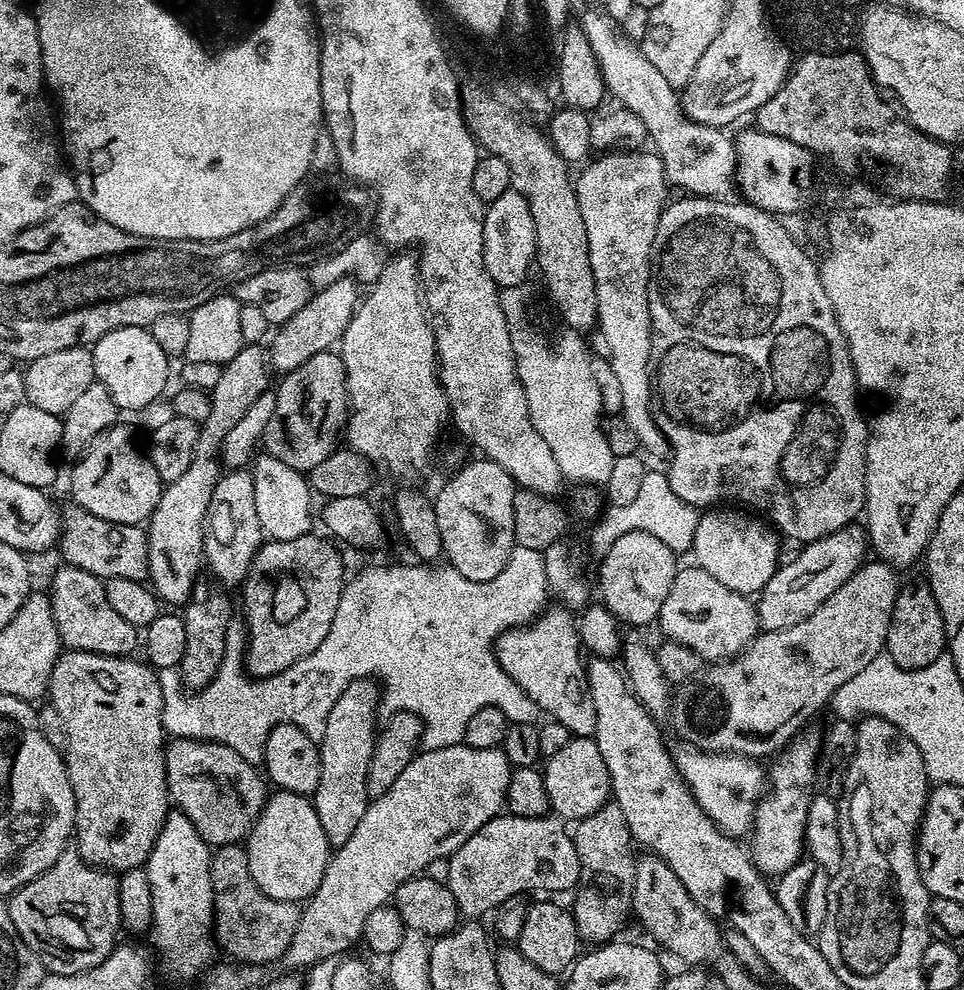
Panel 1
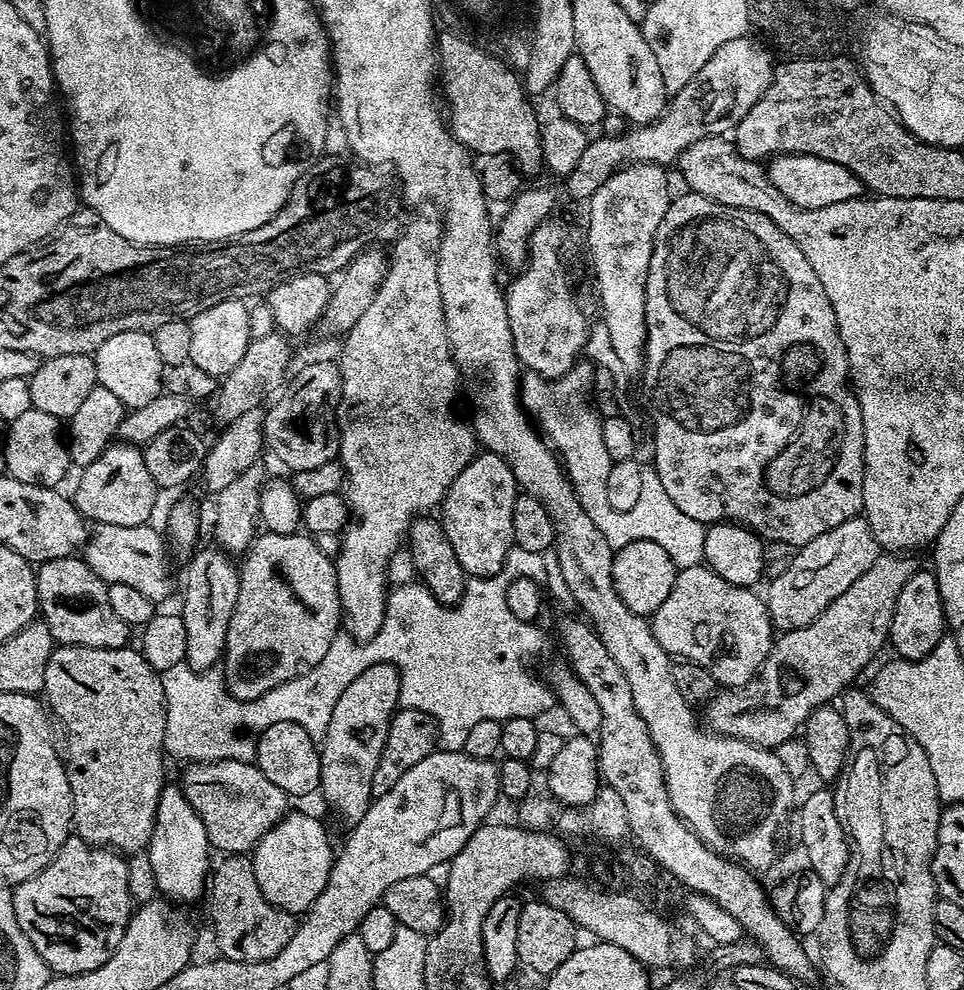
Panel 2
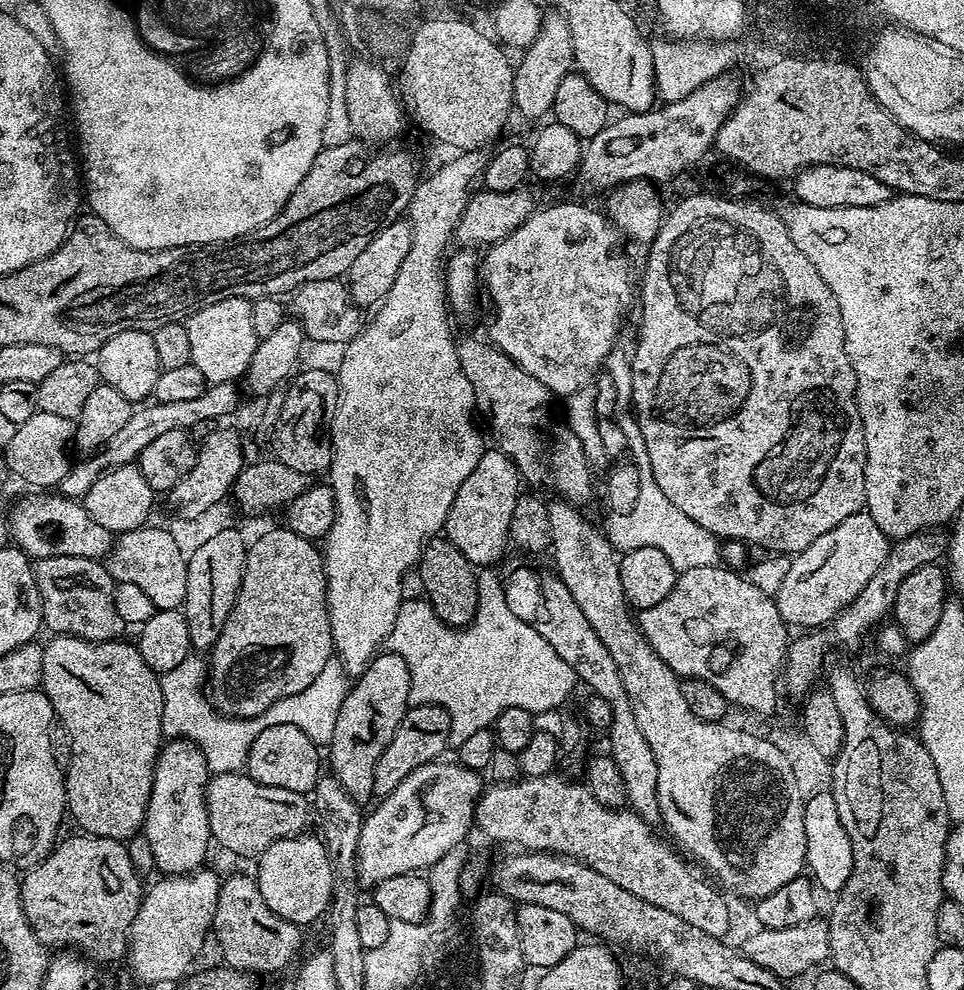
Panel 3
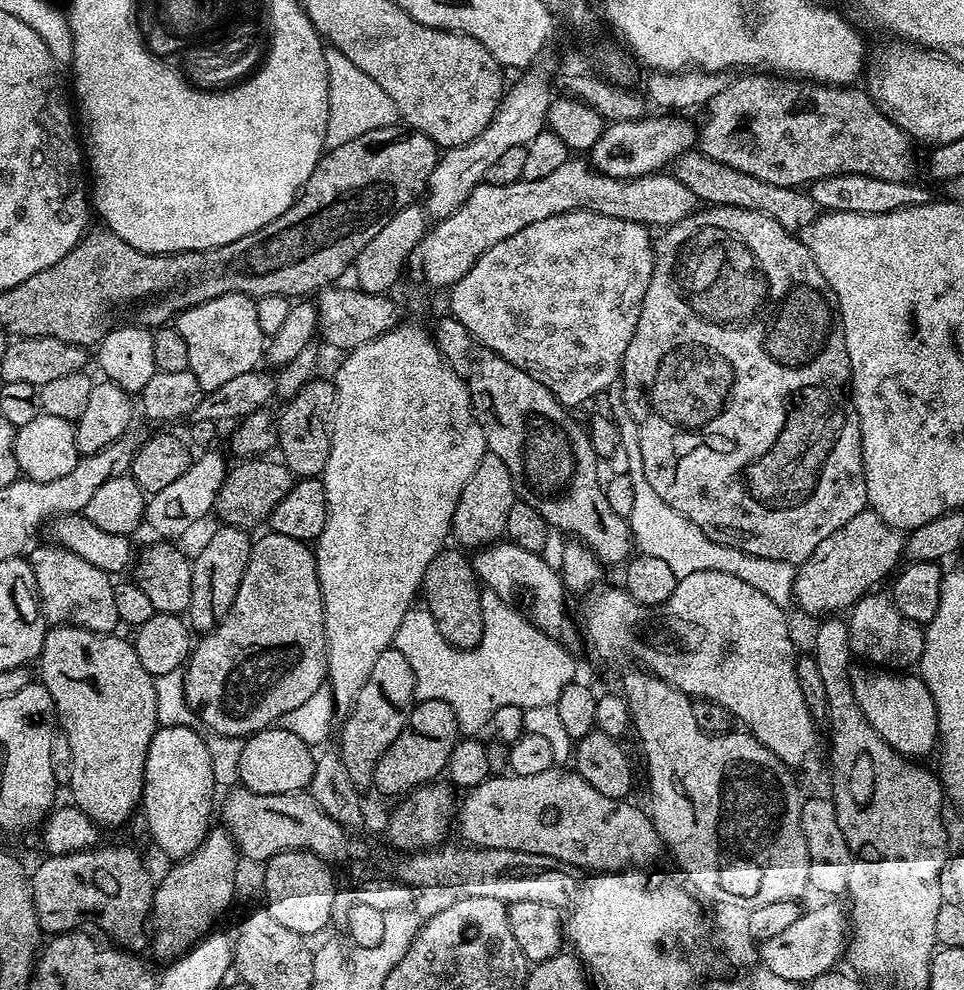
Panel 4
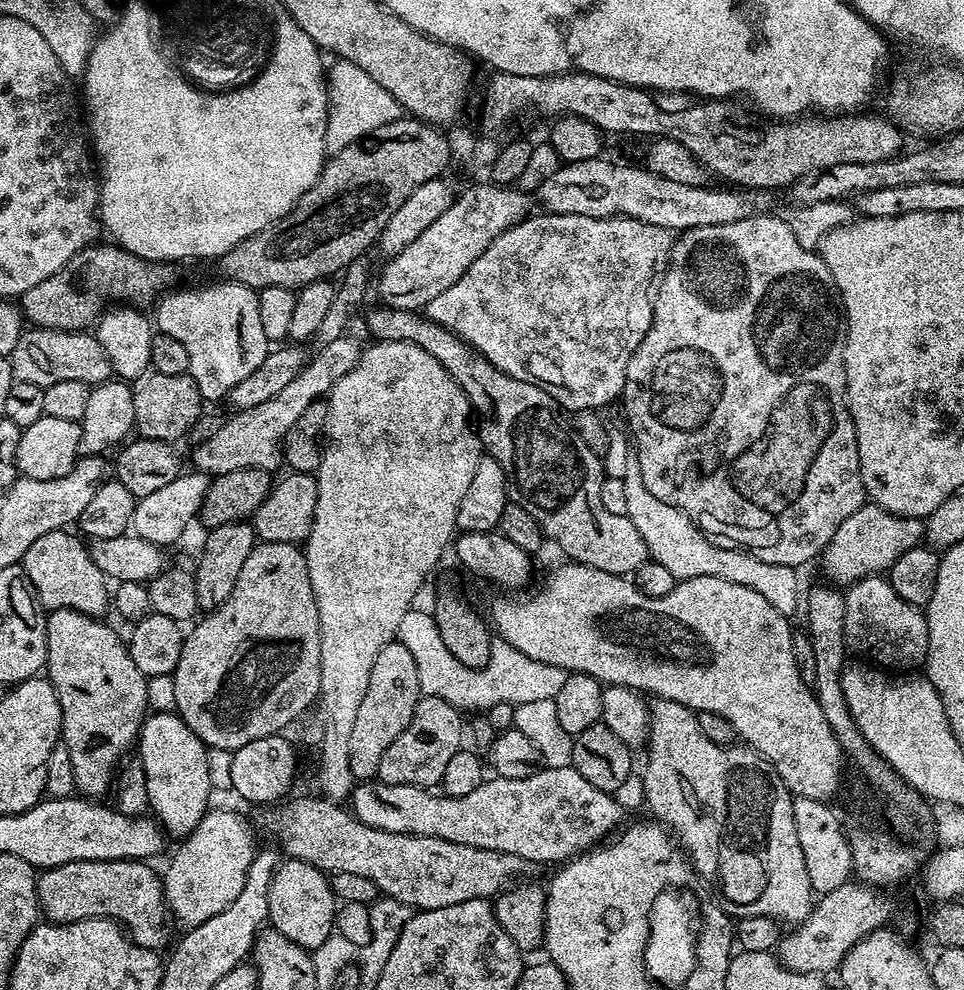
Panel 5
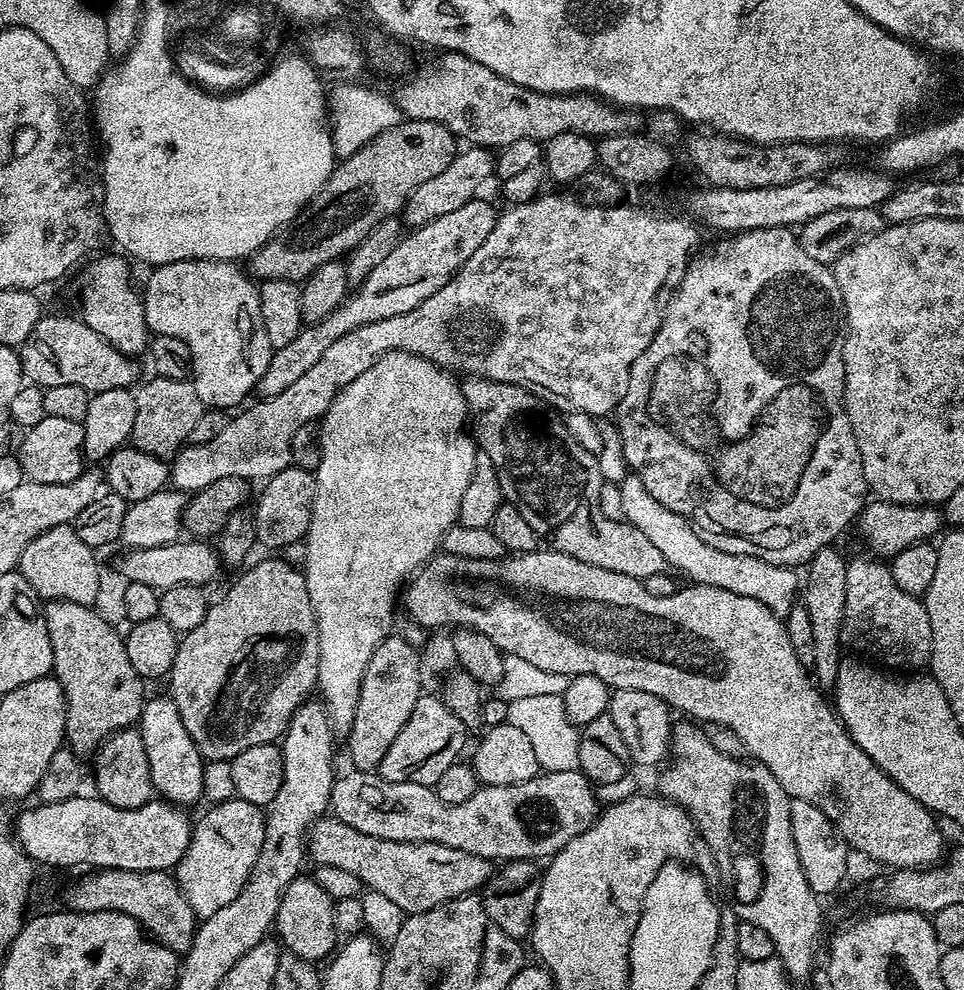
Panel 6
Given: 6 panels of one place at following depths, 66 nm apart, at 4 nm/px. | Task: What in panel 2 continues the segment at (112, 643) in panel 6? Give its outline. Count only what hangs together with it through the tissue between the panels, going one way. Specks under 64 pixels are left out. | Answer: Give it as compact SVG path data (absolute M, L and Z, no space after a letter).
M62 644L53 647L50 662L46 662L42 696L51 715L63 722L68 731L66 767L75 835L97 848L111 848L121 854L143 853L154 831L158 802L166 783L166 706L161 673L156 672L143 654L132 646L106 650Z

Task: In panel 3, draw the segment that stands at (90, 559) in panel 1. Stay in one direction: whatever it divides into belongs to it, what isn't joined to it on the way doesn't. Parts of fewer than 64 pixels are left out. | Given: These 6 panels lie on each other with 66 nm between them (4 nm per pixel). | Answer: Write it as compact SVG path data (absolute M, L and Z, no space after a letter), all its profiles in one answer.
M152 527L119 533L113 539L112 550L106 557L107 570L116 584L130 582L133 586L139 586L150 597L150 602L154 602L157 610L180 608L186 598L188 561L182 550L178 550L167 527Z

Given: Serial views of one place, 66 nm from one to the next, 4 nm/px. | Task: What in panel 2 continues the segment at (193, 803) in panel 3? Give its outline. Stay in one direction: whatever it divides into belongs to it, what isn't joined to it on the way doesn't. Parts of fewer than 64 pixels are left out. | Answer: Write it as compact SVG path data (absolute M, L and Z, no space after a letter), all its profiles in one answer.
M165 783L158 802L154 831L146 849L148 864L152 867L152 876L160 891L157 893L172 902L196 900L199 896L201 899L210 880L208 852L210 845L206 838L206 826L202 826L202 818L194 806L190 806L183 787L179 783Z

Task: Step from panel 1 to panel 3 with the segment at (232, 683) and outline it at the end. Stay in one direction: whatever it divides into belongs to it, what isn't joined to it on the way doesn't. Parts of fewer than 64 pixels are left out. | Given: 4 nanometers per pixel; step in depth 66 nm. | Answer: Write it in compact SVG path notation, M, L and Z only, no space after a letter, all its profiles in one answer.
M189 654L182 663L174 666L174 670L165 672L160 676L160 685L162 686L162 730L165 737L188 740L194 746L198 746L198 750L206 758L209 773L245 771L250 746L254 746L254 738L258 738L258 734L262 734L262 730L266 730L266 726L282 726L283 724L298 726L298 730L303 730L306 733L306 738L313 740L317 746L322 746L320 730L314 728L314 702L322 694L302 690L298 694L282 698L277 704L270 706L270 710L266 710L261 716L249 716L247 718L223 716L221 712L216 711L211 699L206 695L206 664L205 661L203 664L196 656L199 655Z

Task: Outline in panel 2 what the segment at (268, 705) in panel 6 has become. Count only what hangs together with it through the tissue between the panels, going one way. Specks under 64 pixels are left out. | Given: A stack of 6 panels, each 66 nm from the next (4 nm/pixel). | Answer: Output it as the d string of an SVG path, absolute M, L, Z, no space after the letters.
M264 530L255 537L247 548L247 551L243 553L242 559L244 559L244 564L241 563L239 565L240 585L238 586L238 602L234 606L234 614L230 618L230 626L226 634L226 646L224 647L224 655L222 657L224 682L234 698L238 698L239 700L257 700L258 698L262 698L262 694L266 694L270 690L274 690L278 686L282 686L286 682L298 678L303 672L309 672L314 666L318 666L318 662L322 662L322 658L326 658L326 650L330 650L330 642L334 642L334 638L341 631L342 613L340 610L336 565L333 557L320 552L319 546L311 539L315 540L308 534L287 536L286 534L276 534Z

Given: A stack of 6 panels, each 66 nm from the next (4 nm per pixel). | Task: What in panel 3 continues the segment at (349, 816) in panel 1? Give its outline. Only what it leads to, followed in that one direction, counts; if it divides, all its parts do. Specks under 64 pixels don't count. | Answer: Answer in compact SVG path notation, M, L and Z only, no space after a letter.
M384 650L372 657L366 670L361 676L355 677L354 683L344 696L334 722L332 740L326 746L326 760L327 763L328 760L332 763L331 775L336 776L338 782L342 782L342 790L346 790L346 794L350 794L350 798L361 806L367 805L367 800L373 799L374 766L378 766L378 758L382 758L382 750L390 746L390 738L394 738L402 718L408 712L411 694L410 666L406 666L406 658L391 650Z

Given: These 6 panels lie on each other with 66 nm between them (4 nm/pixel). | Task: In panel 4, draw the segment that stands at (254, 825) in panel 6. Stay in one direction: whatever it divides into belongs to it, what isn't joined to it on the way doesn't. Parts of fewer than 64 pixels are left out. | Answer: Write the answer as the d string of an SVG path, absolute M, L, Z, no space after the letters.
M216 826L196 850L182 860L175 861L172 869L155 885L152 893L152 911L150 913L150 952L156 956L177 958L213 931L216 919L232 904L232 895L236 892L236 860L238 849L223 827Z

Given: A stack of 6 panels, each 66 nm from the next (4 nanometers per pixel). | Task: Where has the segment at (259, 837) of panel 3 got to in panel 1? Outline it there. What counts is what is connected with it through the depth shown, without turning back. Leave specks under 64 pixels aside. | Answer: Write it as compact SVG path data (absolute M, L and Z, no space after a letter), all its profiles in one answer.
M173 739L164 749L164 769L171 803L194 822L194 830L209 846L240 844L270 795L269 785L257 765L246 762L230 746L212 740Z

